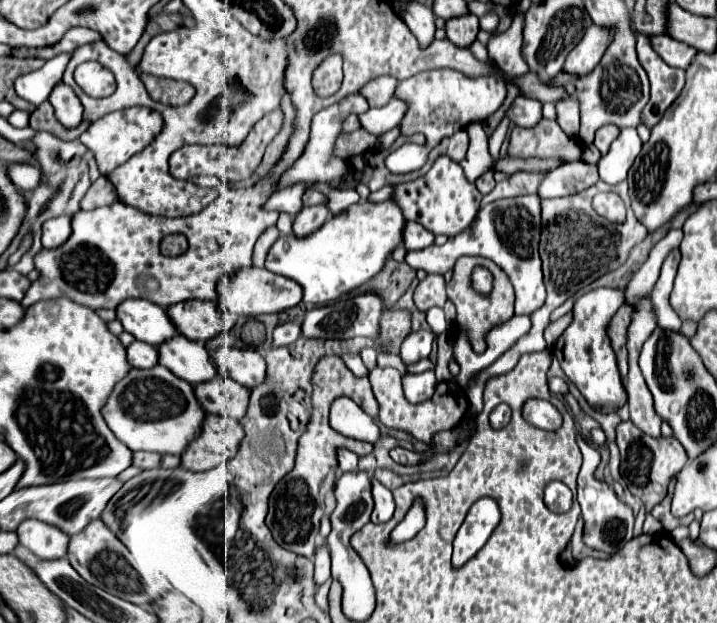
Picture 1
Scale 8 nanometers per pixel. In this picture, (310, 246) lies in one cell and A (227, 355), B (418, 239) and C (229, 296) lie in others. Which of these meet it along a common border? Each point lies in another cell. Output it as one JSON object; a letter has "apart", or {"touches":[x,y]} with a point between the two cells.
{"A":"apart","B":{"touches":[401,231]},"C":{"touches":[288,278]}}

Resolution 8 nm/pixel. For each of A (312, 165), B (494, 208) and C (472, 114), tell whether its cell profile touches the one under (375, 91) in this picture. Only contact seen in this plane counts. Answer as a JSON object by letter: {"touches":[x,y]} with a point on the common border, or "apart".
{"A":{"touches":[364,98]},"B":"apart","C":{"touches":[394,89]}}

